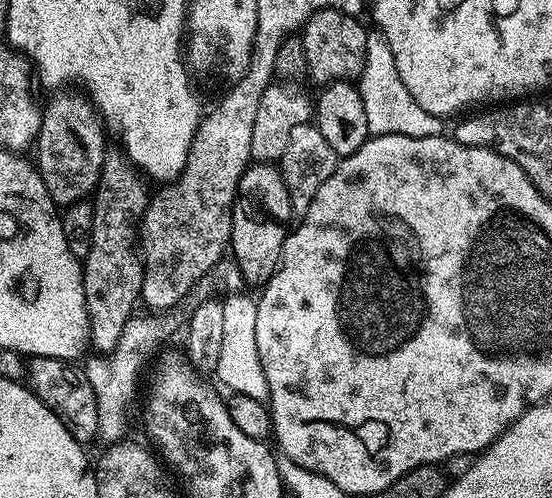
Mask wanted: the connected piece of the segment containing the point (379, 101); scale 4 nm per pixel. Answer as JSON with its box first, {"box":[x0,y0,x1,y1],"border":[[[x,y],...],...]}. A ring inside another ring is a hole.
{"box":[357,29,445,138],"border":[[[377,29],[366,36],[365,67],[357,82],[361,92],[361,101],[367,116],[368,131],[371,136],[380,134],[408,135],[409,138],[432,138],[441,136],[445,122],[428,111],[424,111],[399,77],[395,56],[391,45]]]}

